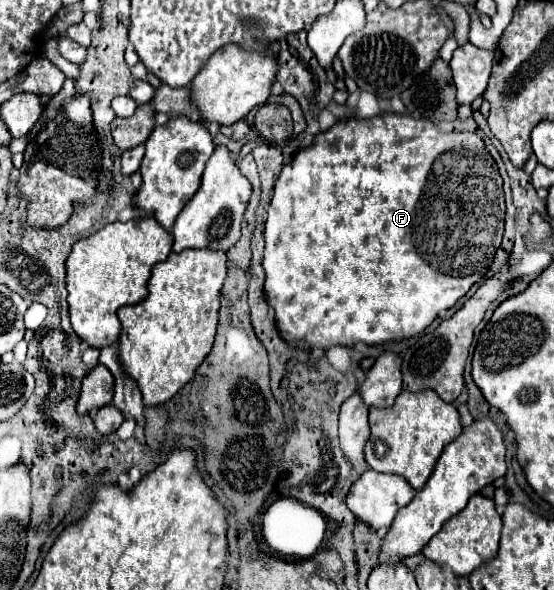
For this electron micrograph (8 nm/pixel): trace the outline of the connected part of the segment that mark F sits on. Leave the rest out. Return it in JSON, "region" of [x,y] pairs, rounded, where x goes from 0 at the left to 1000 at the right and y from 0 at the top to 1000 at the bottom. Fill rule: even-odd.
{"region":[[[686,193],[675,200],[635,200],[628,207],[606,207],[596,220],[578,224],[567,231],[563,244],[538,254],[527,271],[509,285],[495,332],[480,356],[480,380],[477,380],[477,441],[473,451],[480,458],[477,478],[477,502],[480,512],[498,529],[498,553],[513,576],[538,590],[542,583],[560,590],[592,593],[599,586],[639,586],[643,580],[657,583],[693,583],[693,580],[718,580],[765,563],[783,539],[798,529],[816,522],[848,488],[856,478],[874,471],[881,461],[895,424],[906,410],[910,393],[910,325],[906,325],[906,302],[899,295],[895,275],[888,271],[884,258],[874,251],[874,241],[856,224],[791,224],[787,210],[773,200],[744,200],[744,197],[718,197],[718,193]],[[574,298],[592,298],[592,312],[578,308]]]}

